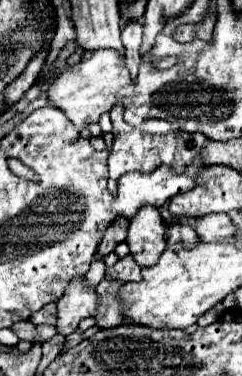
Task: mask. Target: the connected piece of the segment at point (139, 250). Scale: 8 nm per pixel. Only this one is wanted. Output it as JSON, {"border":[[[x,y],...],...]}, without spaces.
{"border":[[[154,206],[140,208],[138,214],[130,220],[128,240],[126,240],[134,260],[142,268],[154,266],[166,248],[166,240],[168,234],[160,212]]]}

